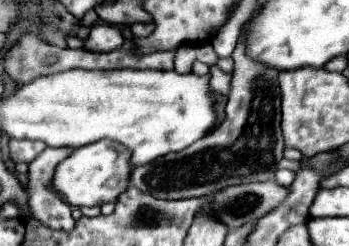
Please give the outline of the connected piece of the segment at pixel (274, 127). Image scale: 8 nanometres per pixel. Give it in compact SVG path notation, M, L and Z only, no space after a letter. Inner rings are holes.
M241 36L233 50L235 72L231 92L225 106L225 122L205 138L181 152L165 154L145 166L131 170L131 186L151 194L153 198L199 198L225 190L235 184L269 182L283 158L281 134L281 94L277 86L277 70L269 70L245 56L245 38Z

